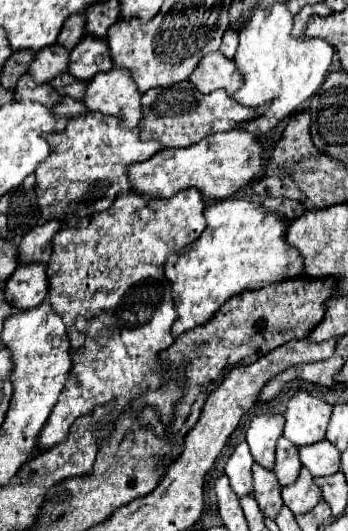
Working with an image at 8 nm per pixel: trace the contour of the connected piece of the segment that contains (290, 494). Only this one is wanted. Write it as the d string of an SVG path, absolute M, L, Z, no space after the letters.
M306 467L300 469L296 483L282 487L282 499L294 515L308 513L312 507L316 507L320 501L320 489L314 485L314 479Z

